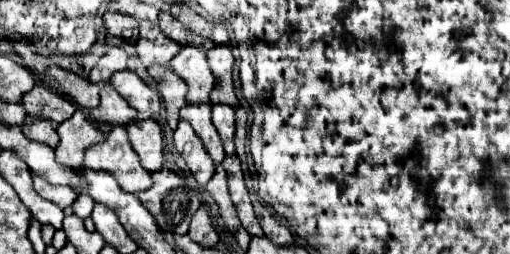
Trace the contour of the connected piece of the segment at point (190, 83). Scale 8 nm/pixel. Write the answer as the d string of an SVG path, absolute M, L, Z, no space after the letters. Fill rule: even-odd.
M187 45L183 47L171 61L171 69L185 79L189 93L187 93L187 101L193 105L201 105L207 103L211 105L209 93L215 85L213 73L207 65L207 53L203 53L203 49Z

